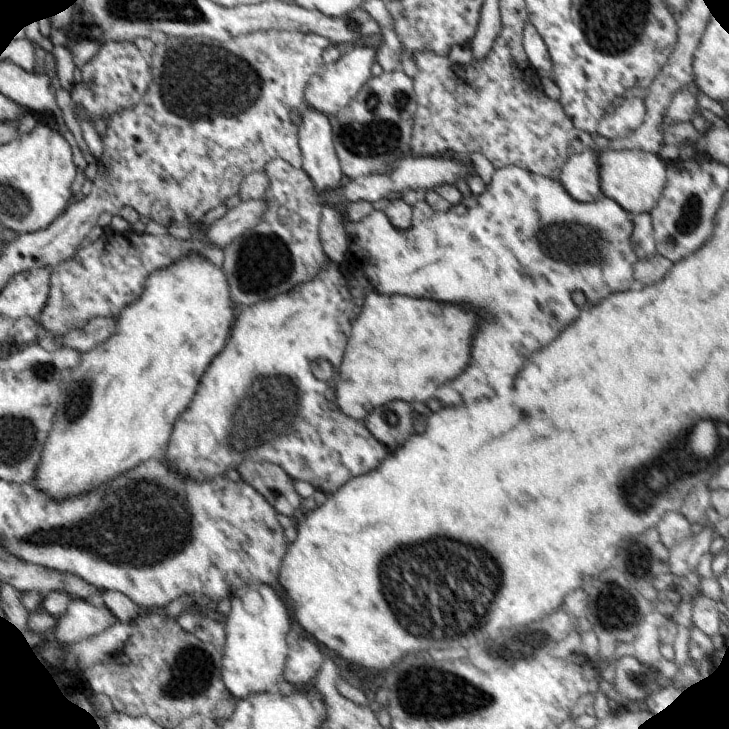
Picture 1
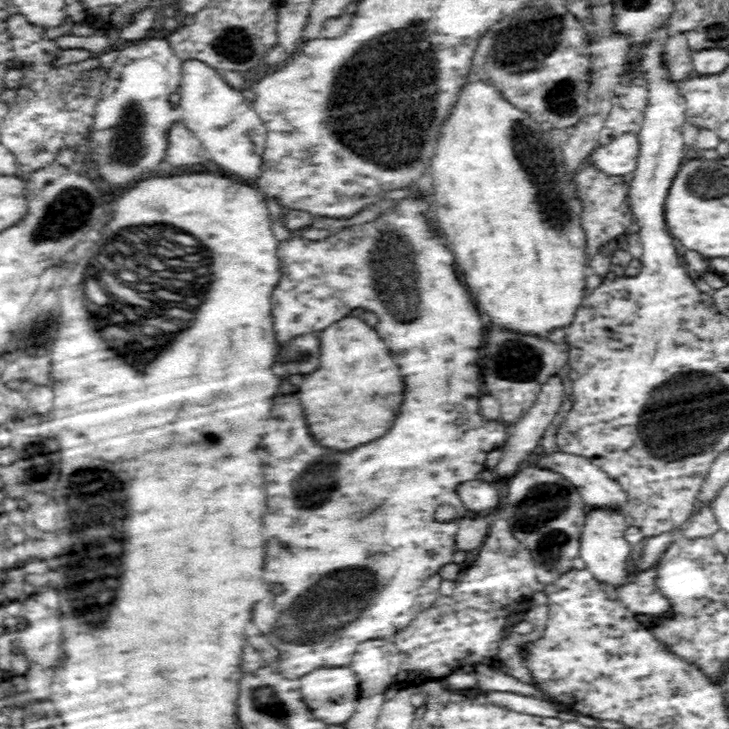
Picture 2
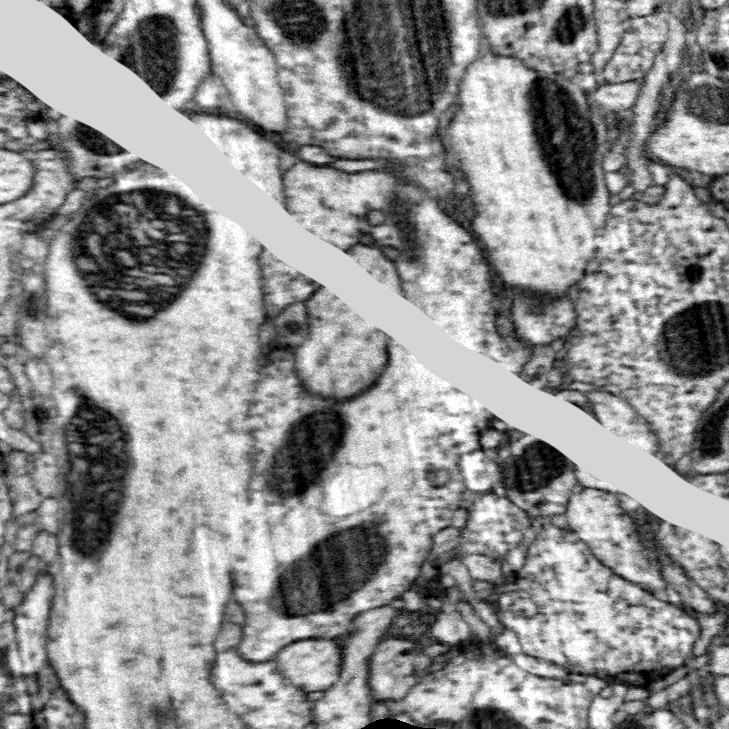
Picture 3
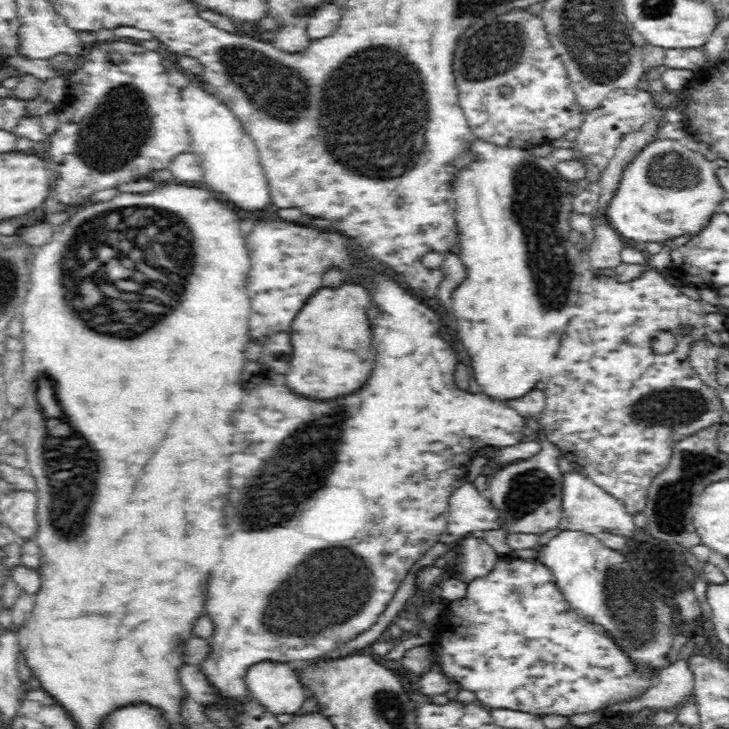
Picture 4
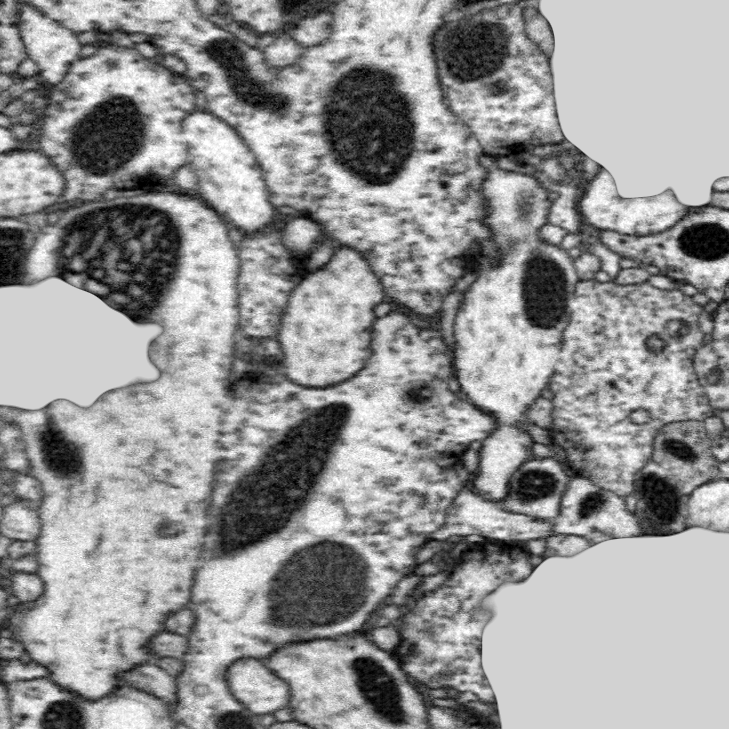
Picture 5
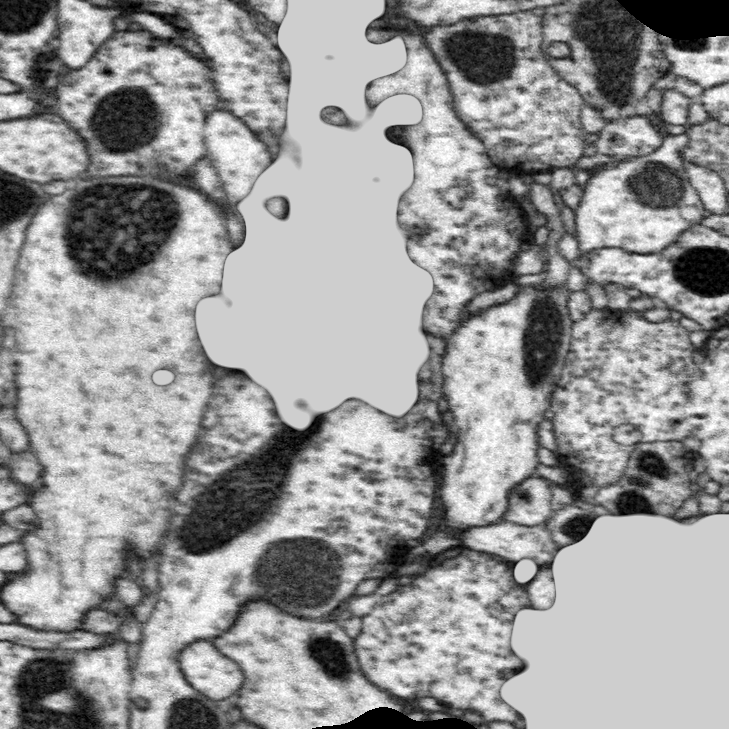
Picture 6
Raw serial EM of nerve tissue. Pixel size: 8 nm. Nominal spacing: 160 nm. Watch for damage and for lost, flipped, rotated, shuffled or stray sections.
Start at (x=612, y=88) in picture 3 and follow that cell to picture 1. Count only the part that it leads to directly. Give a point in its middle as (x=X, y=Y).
(x=27, y=293)

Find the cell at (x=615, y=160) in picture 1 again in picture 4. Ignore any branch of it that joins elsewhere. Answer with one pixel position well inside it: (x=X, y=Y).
(x=272, y=685)

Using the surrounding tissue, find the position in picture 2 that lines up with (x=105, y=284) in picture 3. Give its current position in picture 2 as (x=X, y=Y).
(x=102, y=323)

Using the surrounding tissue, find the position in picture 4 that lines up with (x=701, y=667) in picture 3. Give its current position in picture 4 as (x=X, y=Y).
(x=678, y=714)

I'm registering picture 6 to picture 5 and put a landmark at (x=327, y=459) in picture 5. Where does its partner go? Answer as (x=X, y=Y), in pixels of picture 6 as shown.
(x=319, y=455)

